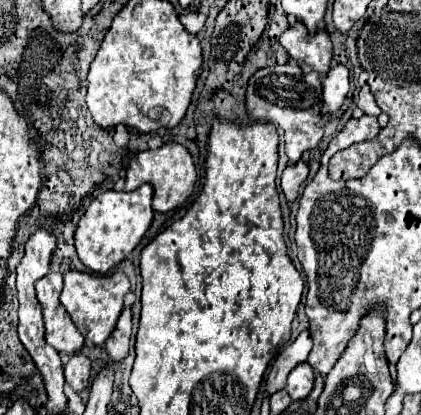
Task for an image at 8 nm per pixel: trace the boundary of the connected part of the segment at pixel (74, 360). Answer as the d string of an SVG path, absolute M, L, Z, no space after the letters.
M73 354L69 362L65 364L65 378L67 384L75 390L81 392L89 386L89 376L91 376L91 362L83 354Z

